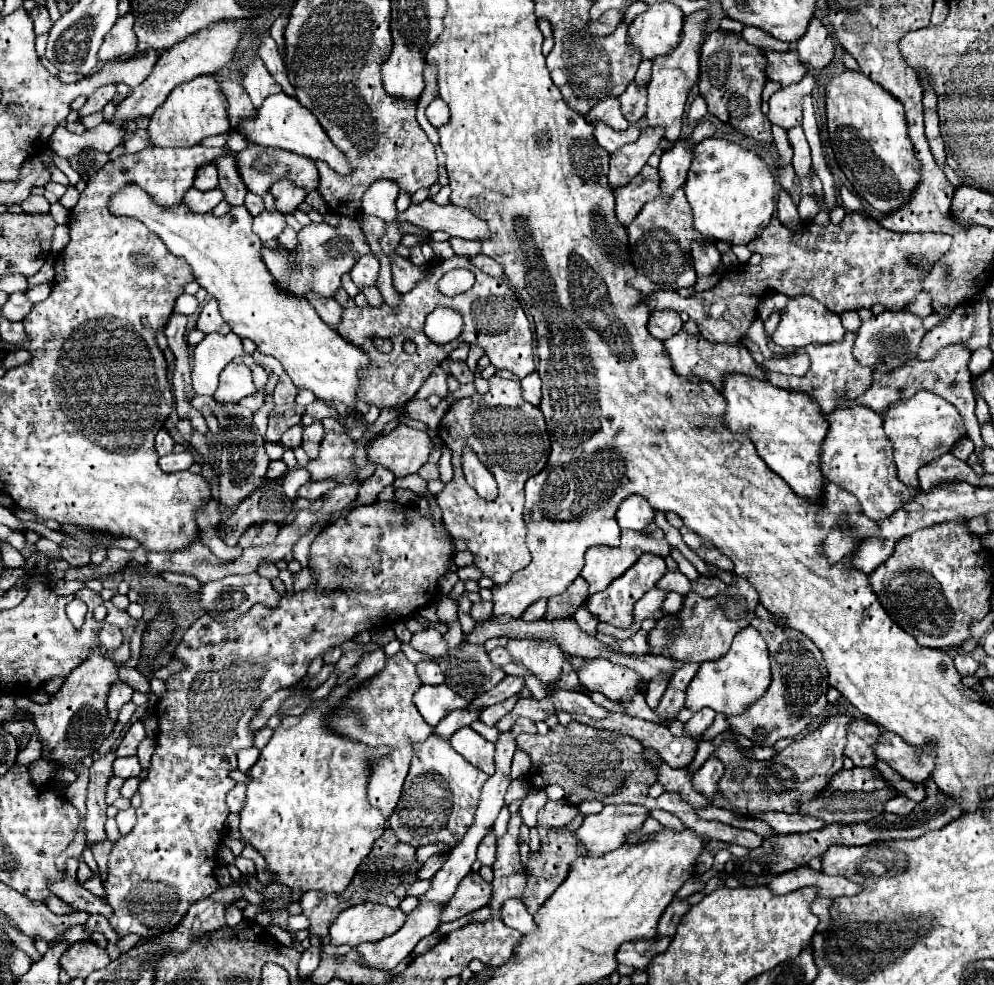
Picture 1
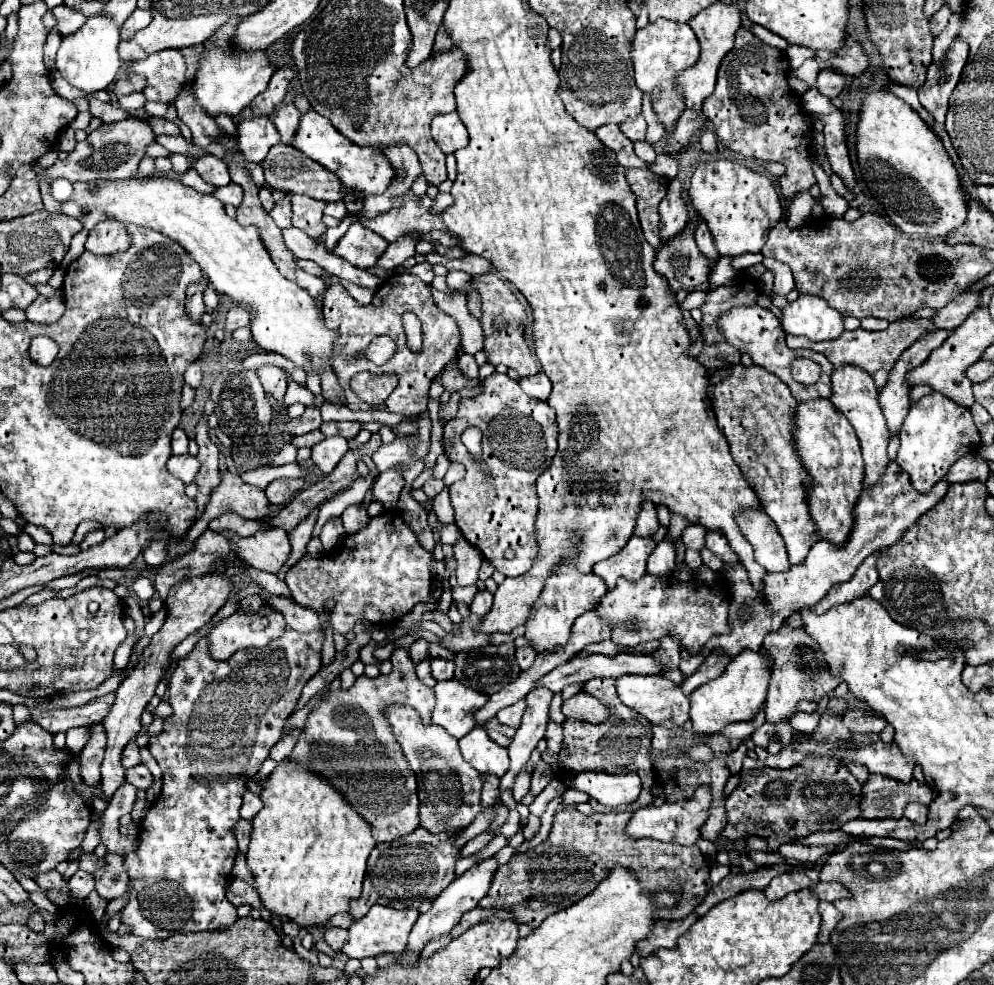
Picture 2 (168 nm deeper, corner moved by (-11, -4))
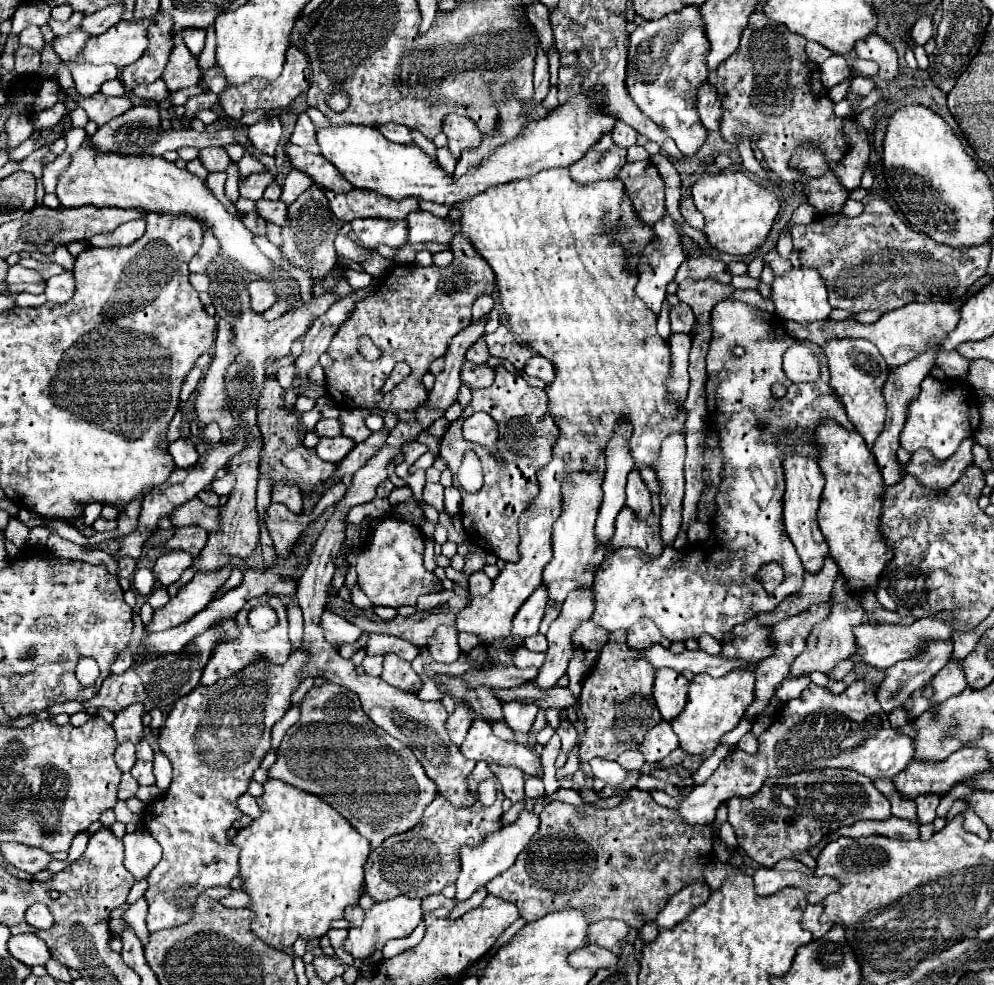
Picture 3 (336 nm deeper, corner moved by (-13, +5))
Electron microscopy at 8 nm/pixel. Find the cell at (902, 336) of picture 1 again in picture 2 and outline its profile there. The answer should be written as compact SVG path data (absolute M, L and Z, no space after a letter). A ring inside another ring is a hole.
M960 295L946 307L938 309L930 321L934 329L954 329L958 327L974 309L978 307L978 295Z

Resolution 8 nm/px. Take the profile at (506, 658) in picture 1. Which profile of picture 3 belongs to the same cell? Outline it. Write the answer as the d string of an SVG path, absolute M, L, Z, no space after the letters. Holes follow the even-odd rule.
M534 634L530 638L526 638L526 648L532 652L546 652L548 650L548 642L544 634Z

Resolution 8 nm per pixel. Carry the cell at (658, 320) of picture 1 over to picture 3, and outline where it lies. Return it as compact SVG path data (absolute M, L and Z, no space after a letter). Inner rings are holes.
M674 304L670 308L670 324L672 324L672 332L678 334L678 332L690 332L692 324L694 324L694 314L692 314L692 308L688 304Z

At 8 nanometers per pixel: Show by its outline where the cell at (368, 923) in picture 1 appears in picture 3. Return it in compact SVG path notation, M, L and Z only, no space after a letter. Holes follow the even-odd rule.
M400 896L400 898L392 898L392 900L378 902L378 904L374 904L366 912L366 918L364 918L362 926L356 926L356 928L350 928L348 930L348 938L344 942L344 950L350 952L354 958L360 958L360 960L370 958L378 948L384 948L384 944L388 940L410 936L414 932L414 928L420 924L420 920L422 920L420 898Z

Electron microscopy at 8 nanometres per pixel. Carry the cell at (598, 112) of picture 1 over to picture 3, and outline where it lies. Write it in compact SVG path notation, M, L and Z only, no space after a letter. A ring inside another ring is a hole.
M606 134L588 154L570 166L572 180L576 182L596 182L602 178L614 178L620 172L620 166L626 164L626 150L618 148L612 142L612 136Z

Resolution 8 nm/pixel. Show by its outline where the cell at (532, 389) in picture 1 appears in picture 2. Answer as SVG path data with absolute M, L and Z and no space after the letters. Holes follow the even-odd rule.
M536 373L532 377L524 377L520 379L520 385L522 385L522 391L530 397L536 397L540 401L546 401L550 391L552 391L552 385L550 385L550 379L546 377L546 373Z

